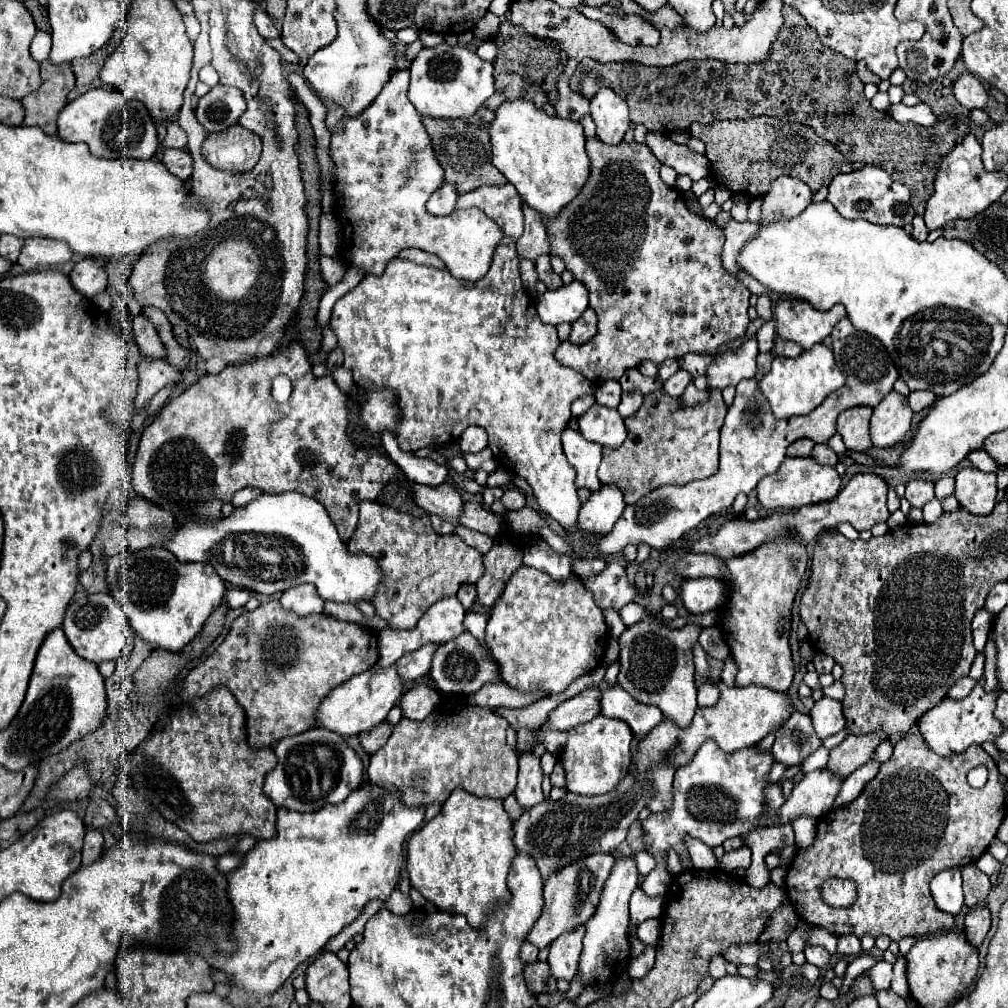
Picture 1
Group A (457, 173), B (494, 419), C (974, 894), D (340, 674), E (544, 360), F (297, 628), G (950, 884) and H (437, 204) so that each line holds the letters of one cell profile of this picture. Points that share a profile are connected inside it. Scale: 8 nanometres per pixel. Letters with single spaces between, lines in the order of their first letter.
A
B E
C
D F
G
H

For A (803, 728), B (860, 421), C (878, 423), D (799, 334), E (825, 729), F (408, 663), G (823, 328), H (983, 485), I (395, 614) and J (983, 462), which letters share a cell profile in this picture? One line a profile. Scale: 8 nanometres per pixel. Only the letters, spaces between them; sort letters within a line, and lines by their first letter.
A
B
C
D G
E
F
H
I
J

